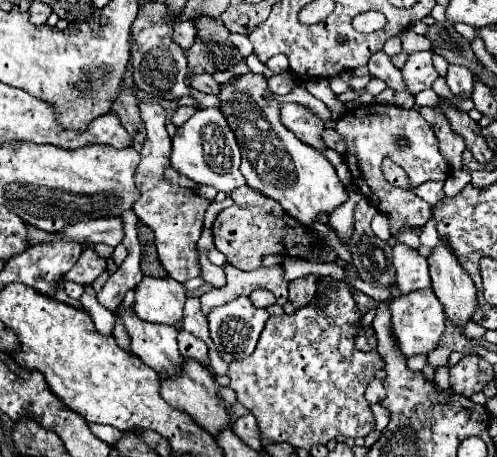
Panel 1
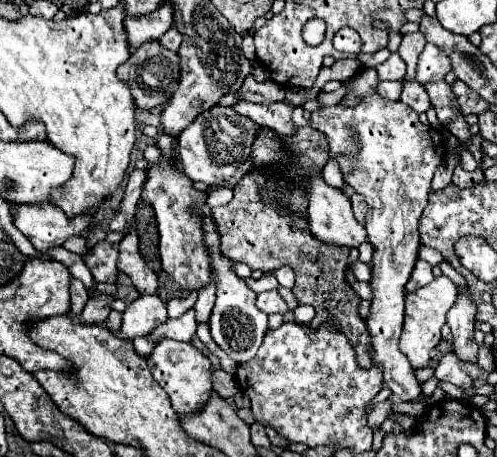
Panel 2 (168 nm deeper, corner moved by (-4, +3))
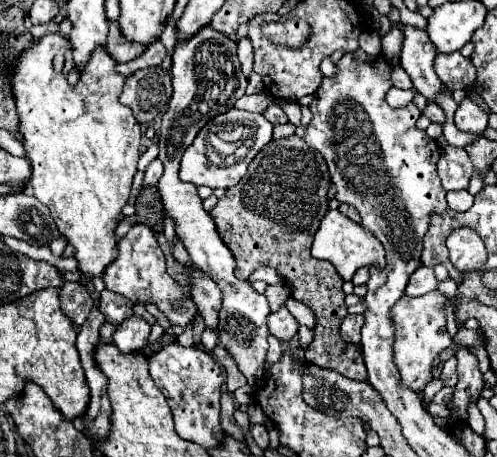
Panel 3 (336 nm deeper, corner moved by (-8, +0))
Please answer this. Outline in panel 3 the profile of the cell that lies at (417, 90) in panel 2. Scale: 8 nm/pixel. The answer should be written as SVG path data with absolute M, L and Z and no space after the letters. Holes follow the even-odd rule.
M428 102L428 104L426 104L426 108L424 108L424 116L430 118L432 122L440 122L440 124L444 124L444 112L442 112L442 108L440 108L436 102Z

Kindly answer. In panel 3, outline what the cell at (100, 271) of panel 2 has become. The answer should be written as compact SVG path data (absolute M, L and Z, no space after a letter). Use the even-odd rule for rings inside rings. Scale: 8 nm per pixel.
M134 224L128 230L128 234L118 242L118 256L116 256L114 262L108 264L108 268L102 274L102 280L104 280L108 290L126 296L130 302L136 302L136 300L154 302L174 326L182 326L184 328L196 314L194 302L168 276L164 252L158 246L152 230L146 224Z

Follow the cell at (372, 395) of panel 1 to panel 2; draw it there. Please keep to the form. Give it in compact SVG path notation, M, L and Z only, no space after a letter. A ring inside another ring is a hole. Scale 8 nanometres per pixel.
M382 401L382 403L378 403L378 405L368 413L368 427L370 427L372 431L376 431L376 429L382 425L382 421L390 415L390 411L392 411L390 401Z

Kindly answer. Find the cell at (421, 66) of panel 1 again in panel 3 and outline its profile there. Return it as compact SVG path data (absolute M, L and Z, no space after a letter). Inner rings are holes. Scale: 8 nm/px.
M460 52L438 54L434 60L434 70L448 90L468 88L476 80L476 68L470 58L464 58Z

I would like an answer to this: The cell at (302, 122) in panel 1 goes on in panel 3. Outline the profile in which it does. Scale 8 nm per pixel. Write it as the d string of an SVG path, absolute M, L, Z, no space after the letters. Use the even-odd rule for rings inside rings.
M150 66L136 70L126 78L120 102L132 108L140 124L150 124L168 110L166 104L172 98L172 92L172 74L162 66Z

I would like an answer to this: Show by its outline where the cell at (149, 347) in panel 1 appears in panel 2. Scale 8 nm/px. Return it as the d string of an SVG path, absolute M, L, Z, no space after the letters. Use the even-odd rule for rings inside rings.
M162 339L146 361L148 361L148 367L154 375L154 379L158 381L158 385L168 393L178 417L204 409L206 401L210 399L210 395L214 391L212 389L212 363L192 343Z

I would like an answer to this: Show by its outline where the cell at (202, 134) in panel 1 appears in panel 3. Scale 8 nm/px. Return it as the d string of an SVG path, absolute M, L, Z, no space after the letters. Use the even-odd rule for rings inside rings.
M232 108L226 114L216 116L212 122L208 122L208 126L204 126L204 130L200 130L196 140L186 148L180 168L182 182L224 190L236 186L236 182L240 182L240 178L246 174L246 168L252 158L270 142L272 128L274 126L258 112L244 112Z

